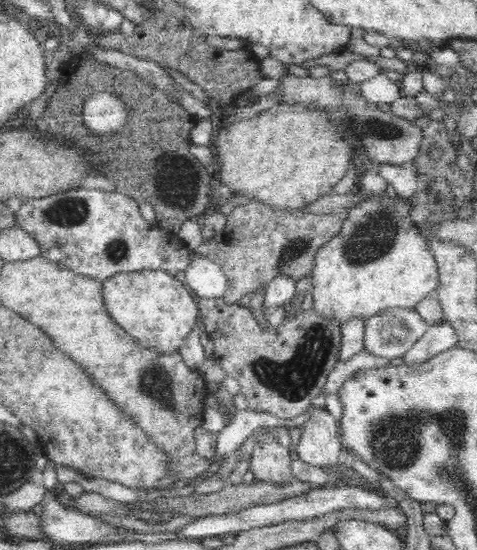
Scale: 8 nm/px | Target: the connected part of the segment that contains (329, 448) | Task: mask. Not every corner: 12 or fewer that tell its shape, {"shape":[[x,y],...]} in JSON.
{"shape":[[316,408],[296,446],[310,467],[334,466],[336,420]]}

